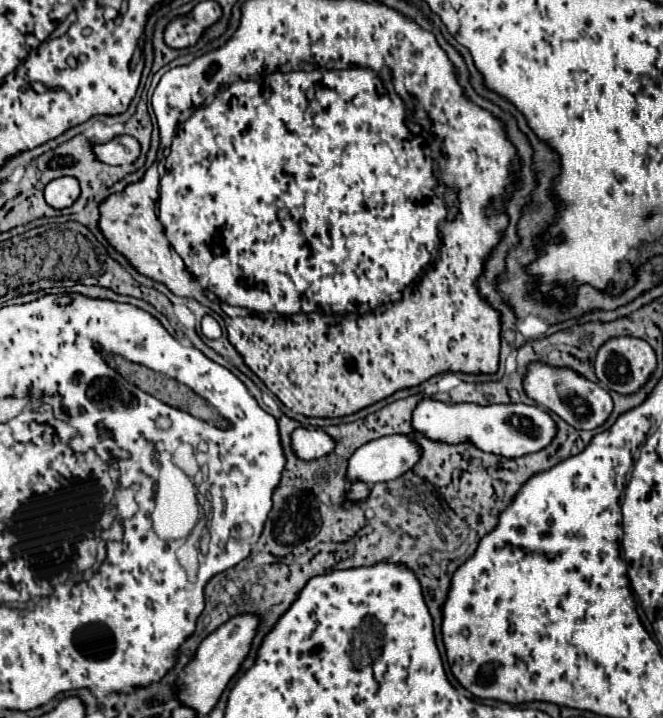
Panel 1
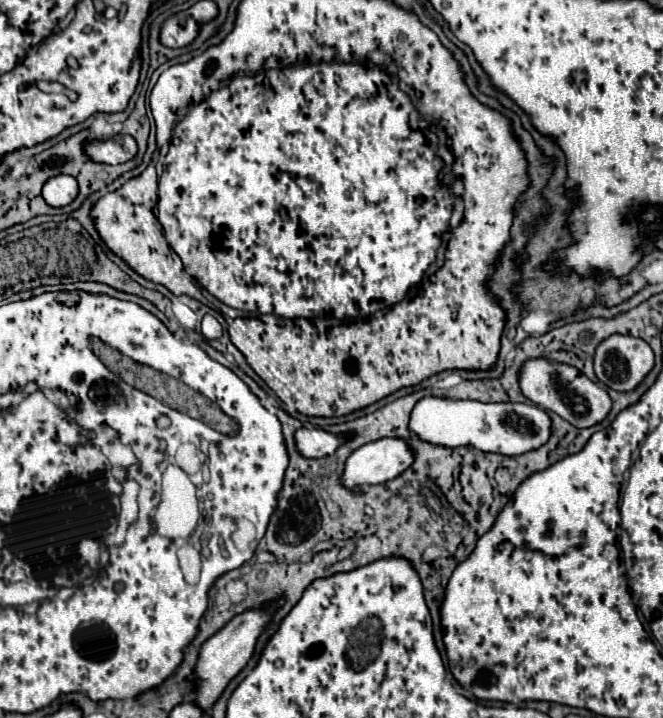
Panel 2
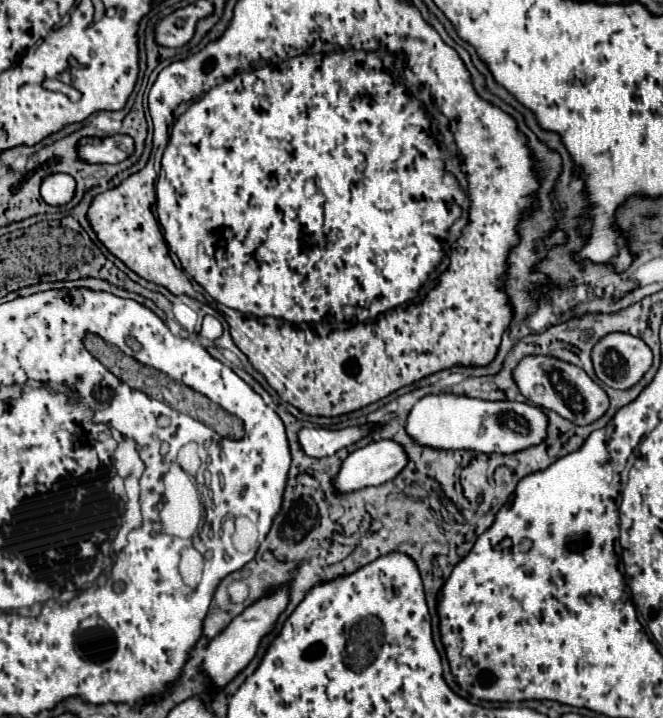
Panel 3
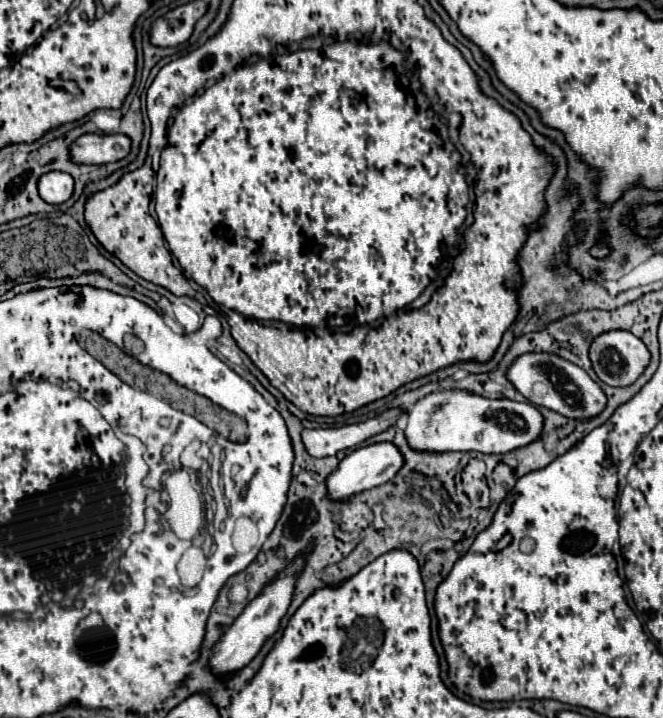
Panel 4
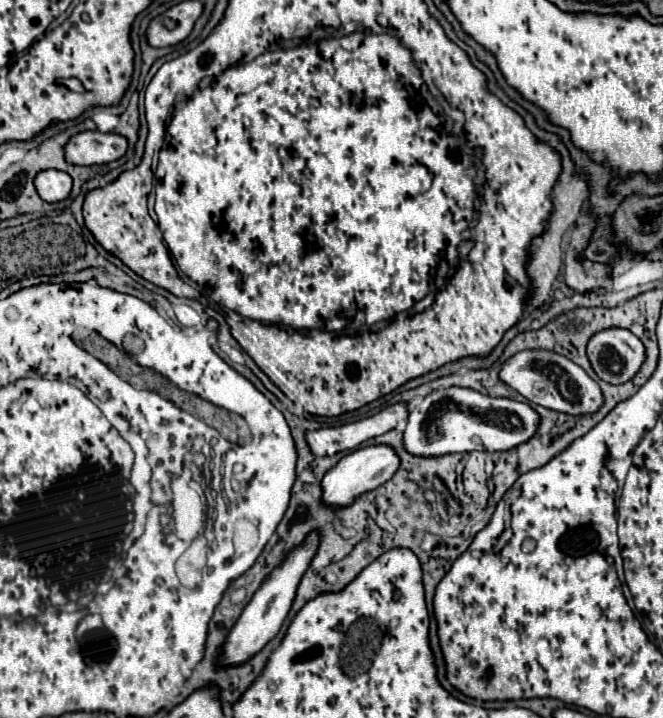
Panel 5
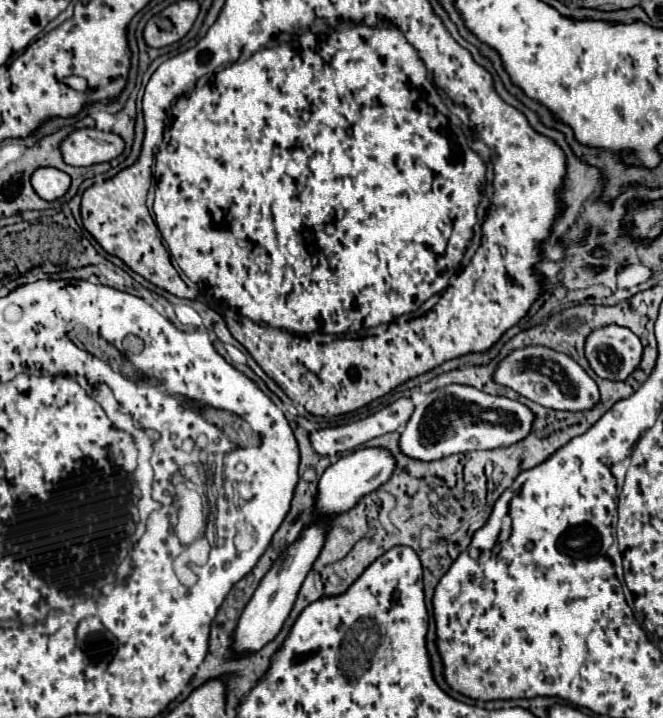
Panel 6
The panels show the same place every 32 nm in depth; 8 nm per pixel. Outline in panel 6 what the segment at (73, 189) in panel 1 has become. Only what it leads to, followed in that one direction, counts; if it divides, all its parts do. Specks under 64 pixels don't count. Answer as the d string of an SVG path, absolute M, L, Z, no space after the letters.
M38 168L32 174L32 186L40 198L54 202L66 196L70 188L70 176L56 168Z

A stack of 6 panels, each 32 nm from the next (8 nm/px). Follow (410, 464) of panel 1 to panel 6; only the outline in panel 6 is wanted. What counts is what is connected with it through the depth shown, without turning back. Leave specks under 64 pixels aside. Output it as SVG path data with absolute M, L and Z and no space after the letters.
M360 448L342 456L320 478L316 510L322 512L324 516L336 516L340 512L350 510L362 496L374 492L384 482L388 482L394 470L396 470L396 458L386 448Z

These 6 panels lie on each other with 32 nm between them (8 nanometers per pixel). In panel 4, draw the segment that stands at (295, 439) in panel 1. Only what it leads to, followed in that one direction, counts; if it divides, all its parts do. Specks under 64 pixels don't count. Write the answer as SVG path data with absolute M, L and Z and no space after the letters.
M388 410L380 418L366 420L360 424L350 424L342 428L316 428L316 430L304 430L302 442L306 446L306 452L314 458L334 456L340 450L354 448L366 438L386 430L388 426L396 424L402 418L400 410Z

